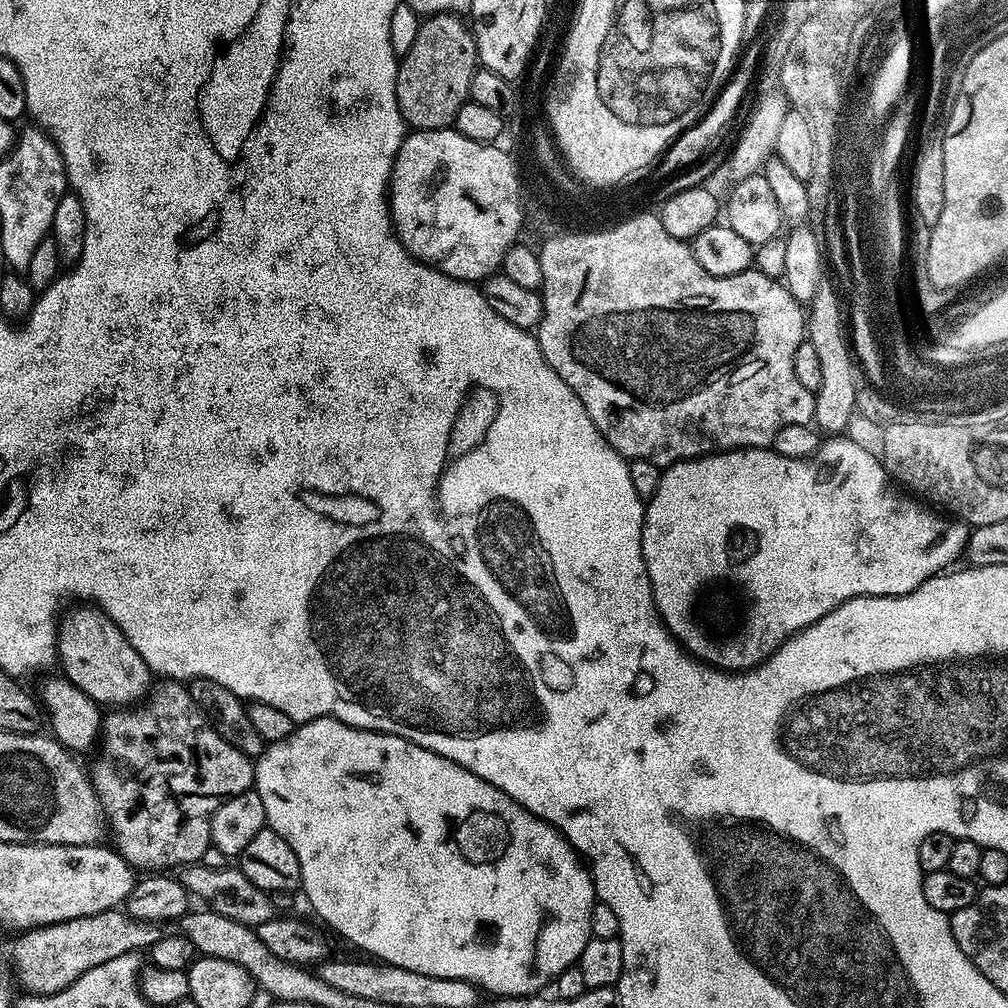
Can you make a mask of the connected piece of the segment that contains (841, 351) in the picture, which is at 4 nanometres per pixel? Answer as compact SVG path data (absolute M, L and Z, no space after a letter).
M812 308L806 312L806 339L818 353L822 366L822 382L815 392L815 427L824 434L840 434L847 429L845 420L852 409L852 380L857 376L858 364L846 335L846 312L843 308Z

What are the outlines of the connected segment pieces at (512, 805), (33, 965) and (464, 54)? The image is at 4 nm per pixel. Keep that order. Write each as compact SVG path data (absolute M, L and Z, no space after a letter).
M323 716L317 720L303 721L299 726L293 727L292 733L281 740L271 741L265 747L264 752L254 764L256 778L254 781L254 791L258 798L262 798L262 810L266 810L266 824L276 831L282 838L286 838L286 846L294 850L298 858L300 867L300 888L304 896L308 899L308 904L337 932L340 936L345 936L350 943L356 948L361 948L364 952L369 952L369 957L385 964L393 964L402 970L414 970L417 977L433 976L434 978L450 978L451 980L467 980L481 989L493 992L493 997L503 998L505 996L530 996L544 990L544 987L551 985L562 974L562 970L573 967L579 961L582 950L586 950L586 942L591 940L591 912L597 903L596 887L592 884L591 871L586 867L585 861L581 859L572 843L568 841L560 831L552 824L547 824L545 820L539 820L530 810L526 810L514 798L510 798L498 786L490 786L478 774L458 766L458 762L450 762L450 758L442 758L442 754L434 754L434 750L426 750L414 742L410 742L401 736L386 734L385 732L367 732L364 728L351 728L350 725L344 724L332 716Z
M113 910L90 914L86 918L74 918L57 924L45 924L42 928L23 931L18 940L12 944L12 958L20 970L20 980L29 989L29 993L38 996L49 996L60 992L70 986L86 970L94 970L94 966L102 966L102 962L110 962L110 958L122 958L122 954L131 952L140 954L151 950L158 941L163 940L166 929L163 923L155 920L139 920L128 913L127 910Z
M438 12L421 23L414 46L399 57L396 97L405 125L412 130L438 130L455 125L458 110L470 98L470 84L478 70L476 40L459 15Z

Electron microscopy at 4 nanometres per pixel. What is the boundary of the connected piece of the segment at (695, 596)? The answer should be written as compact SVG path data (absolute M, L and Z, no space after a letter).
M849 438L825 439L814 459L786 458L771 447L733 448L730 452L697 456L694 460L680 460L668 465L661 471L654 498L646 501L642 526L642 558L646 562L656 611L664 621L664 627L695 659L726 672L743 672L759 668L797 632L809 628L842 602L859 596L910 594L915 588L922 586L922 582L941 575L949 567L947 564L951 560L959 561L963 557L968 541L968 528L962 526L958 518L943 520L939 511L917 502L911 495L899 496L895 490L897 491L880 458Z

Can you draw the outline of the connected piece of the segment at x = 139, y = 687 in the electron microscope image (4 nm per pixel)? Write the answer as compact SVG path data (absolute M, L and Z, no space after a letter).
M89 609L66 616L59 627L58 664L64 667L63 675L101 706L113 704L113 709L124 710L139 705L153 687L153 672L111 618L99 609Z

